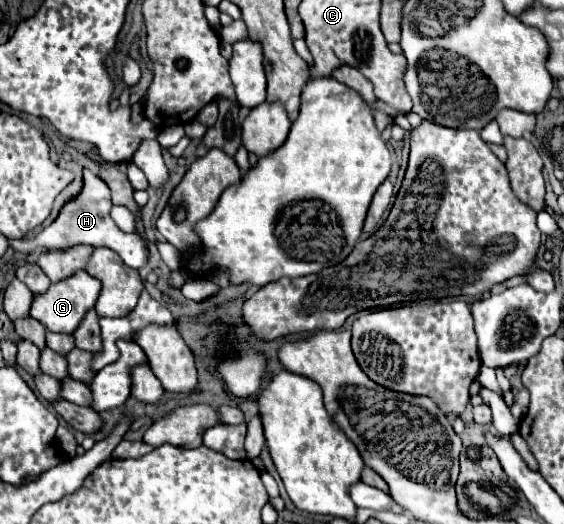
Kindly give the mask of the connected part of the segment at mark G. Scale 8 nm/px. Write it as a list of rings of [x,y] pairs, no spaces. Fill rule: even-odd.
[[[78,270],[72,278],[50,284],[50,290],[46,290],[44,294],[34,294],[34,300],[32,300],[32,306],[30,306],[30,316],[36,318],[38,322],[42,322],[50,332],[72,334],[72,330],[78,328],[84,314],[90,308],[94,308],[98,294],[100,294],[100,288],[102,288],[100,280],[92,278],[84,270]]]

